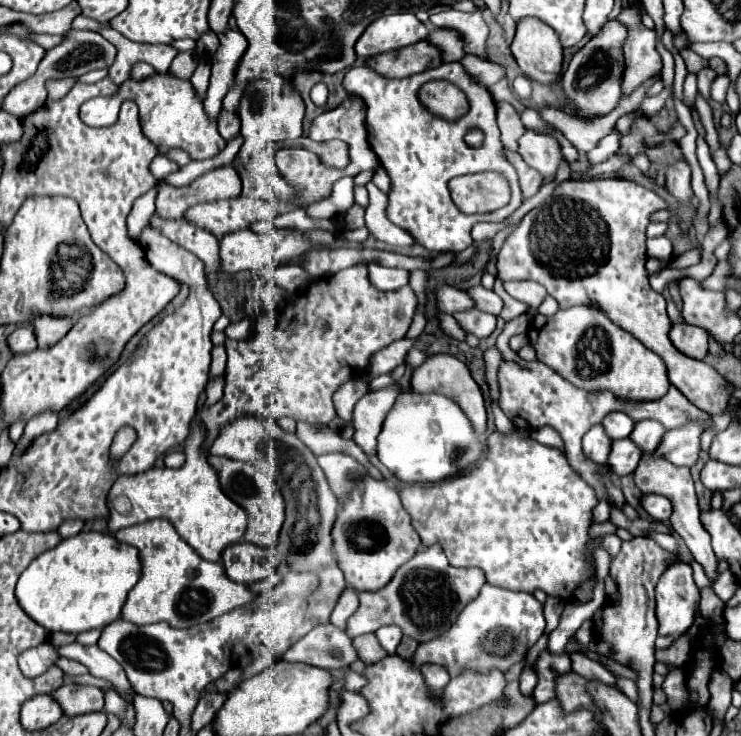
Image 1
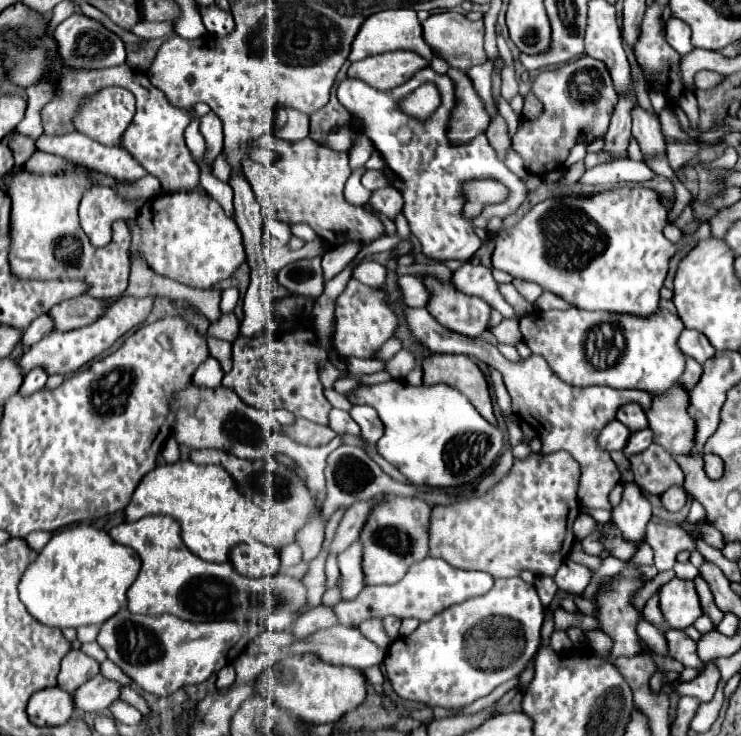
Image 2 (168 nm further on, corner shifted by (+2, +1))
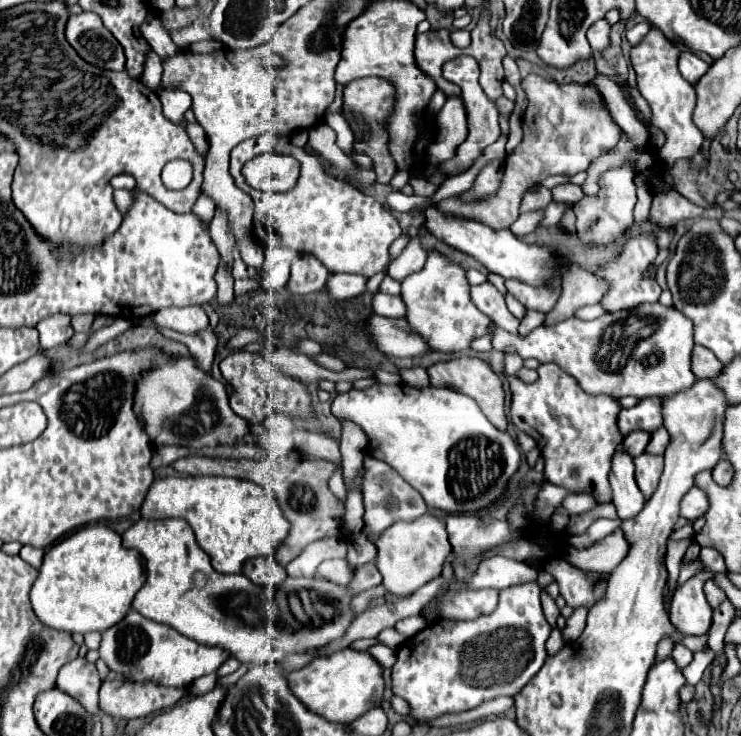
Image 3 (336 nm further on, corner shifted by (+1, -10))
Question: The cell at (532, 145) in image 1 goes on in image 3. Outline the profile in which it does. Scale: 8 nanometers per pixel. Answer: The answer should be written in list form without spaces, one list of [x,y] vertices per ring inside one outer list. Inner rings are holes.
[[[531,73],[521,81],[521,87],[529,99],[529,105],[521,117],[523,139],[517,149],[505,157],[503,179],[497,195],[493,195],[493,199],[485,199],[485,203],[457,203],[457,197],[449,197],[437,203],[439,211],[477,219],[493,229],[507,229],[513,221],[517,221],[519,203],[527,189],[551,175],[577,175],[587,171],[593,159],[605,155],[617,145],[621,135],[619,125],[611,119],[593,85],[559,85]]]

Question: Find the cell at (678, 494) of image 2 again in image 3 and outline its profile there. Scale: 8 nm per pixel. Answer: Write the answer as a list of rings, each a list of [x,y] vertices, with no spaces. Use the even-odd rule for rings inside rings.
[[[693,487],[681,501],[681,517],[689,519],[689,521],[703,517],[707,513],[707,509],[709,509],[709,499],[705,497],[705,491],[699,487]]]

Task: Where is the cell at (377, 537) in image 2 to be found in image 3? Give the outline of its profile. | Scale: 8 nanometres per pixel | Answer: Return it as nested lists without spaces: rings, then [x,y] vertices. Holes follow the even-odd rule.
[[[421,515],[411,523],[393,523],[389,531],[383,531],[377,541],[377,567],[383,575],[383,585],[393,595],[411,595],[425,583],[441,575],[443,563],[451,553],[445,523],[433,515]]]

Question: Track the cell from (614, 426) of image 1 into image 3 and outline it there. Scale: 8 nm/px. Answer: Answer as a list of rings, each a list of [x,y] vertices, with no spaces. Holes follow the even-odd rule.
[[[649,397],[639,401],[631,409],[623,409],[619,413],[617,425],[623,435],[635,431],[635,429],[645,429],[645,431],[655,431],[657,427],[663,425],[663,415],[661,415],[661,403],[663,397]]]

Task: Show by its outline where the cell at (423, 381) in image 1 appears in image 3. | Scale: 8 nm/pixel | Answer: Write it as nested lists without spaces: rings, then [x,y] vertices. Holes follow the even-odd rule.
[[[457,357],[445,363],[435,363],[429,367],[429,377],[433,387],[451,387],[455,391],[461,391],[477,401],[481,411],[487,415],[487,419],[501,431],[507,429],[507,417],[505,417],[505,389],[501,377],[491,369],[491,365],[479,357]]]

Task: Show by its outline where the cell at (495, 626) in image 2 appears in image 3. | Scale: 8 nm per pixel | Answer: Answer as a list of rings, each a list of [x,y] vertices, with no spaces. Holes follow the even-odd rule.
[[[537,581],[513,585],[501,591],[499,605],[491,615],[481,615],[473,621],[453,621],[453,619],[439,619],[429,623],[421,633],[407,639],[397,649],[397,663],[393,665],[393,693],[403,697],[411,705],[413,719],[435,719],[443,713],[459,713],[467,709],[479,707],[483,701],[495,699],[499,695],[517,695],[541,669],[545,663],[547,651],[545,641],[551,633],[549,623],[541,611],[539,601],[541,587]]]

